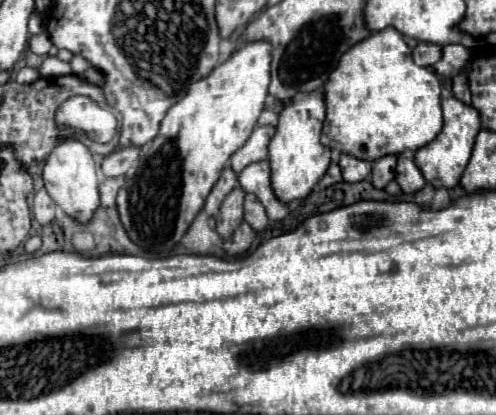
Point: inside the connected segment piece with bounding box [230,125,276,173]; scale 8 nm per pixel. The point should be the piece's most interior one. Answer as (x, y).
(254, 149)

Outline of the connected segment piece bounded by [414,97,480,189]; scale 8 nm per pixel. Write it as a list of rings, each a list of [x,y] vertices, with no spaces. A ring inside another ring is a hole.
[[[456,97],[444,99],[442,101],[442,111],[444,111],[442,131],[436,135],[434,141],[430,141],[428,145],[424,145],[422,149],[416,151],[414,161],[416,161],[416,165],[420,165],[420,171],[424,173],[424,179],[432,187],[452,189],[460,183],[460,177],[462,177],[462,173],[464,173],[464,169],[470,161],[476,135],[480,133],[480,115],[476,113],[476,109],[472,109],[470,105],[464,105]]]

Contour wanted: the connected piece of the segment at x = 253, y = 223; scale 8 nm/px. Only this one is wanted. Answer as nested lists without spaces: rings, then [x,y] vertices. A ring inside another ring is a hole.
[[[248,193],[246,203],[244,203],[244,221],[254,229],[254,231],[264,231],[268,227],[268,215],[266,209],[260,205],[258,197]]]

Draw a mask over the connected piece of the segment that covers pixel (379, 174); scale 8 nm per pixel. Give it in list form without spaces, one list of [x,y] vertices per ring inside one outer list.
[[[396,155],[382,157],[372,163],[372,185],[376,189],[384,189],[392,179],[394,179],[394,169],[396,169]]]

